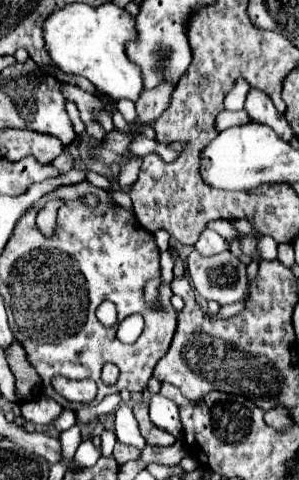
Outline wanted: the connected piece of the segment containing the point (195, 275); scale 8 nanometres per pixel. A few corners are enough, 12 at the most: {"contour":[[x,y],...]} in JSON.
{"contour":[[229,250],[187,256],[205,300],[233,304],[247,294],[245,264]]}

